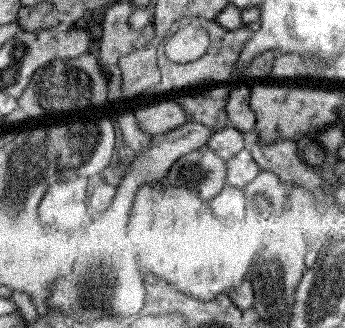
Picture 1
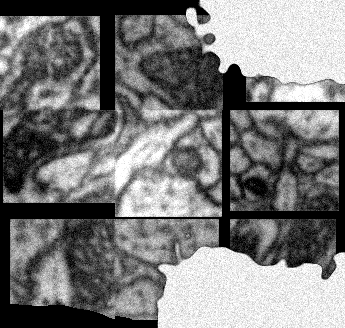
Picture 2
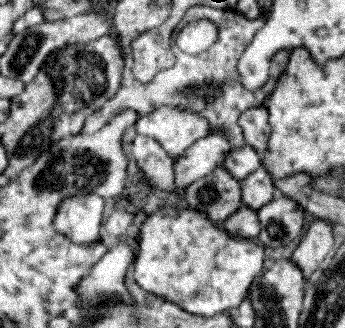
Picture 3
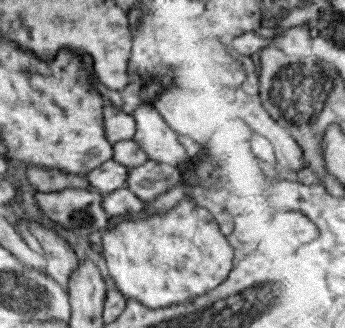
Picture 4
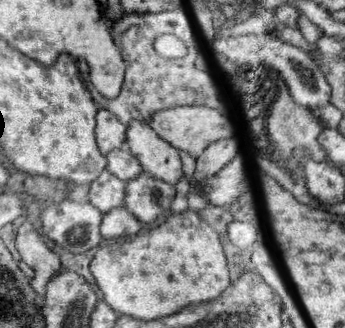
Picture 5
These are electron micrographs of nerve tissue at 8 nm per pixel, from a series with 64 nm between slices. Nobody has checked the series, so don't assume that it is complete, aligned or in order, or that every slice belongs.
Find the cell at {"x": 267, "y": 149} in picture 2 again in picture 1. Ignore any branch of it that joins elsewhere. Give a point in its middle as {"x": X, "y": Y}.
{"x": 282, "y": 157}

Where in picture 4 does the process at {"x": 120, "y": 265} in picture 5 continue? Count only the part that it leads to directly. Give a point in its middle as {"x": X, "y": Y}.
{"x": 199, "y": 258}

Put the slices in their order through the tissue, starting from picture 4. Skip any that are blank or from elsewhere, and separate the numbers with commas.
4, 5, 3, 1, 2

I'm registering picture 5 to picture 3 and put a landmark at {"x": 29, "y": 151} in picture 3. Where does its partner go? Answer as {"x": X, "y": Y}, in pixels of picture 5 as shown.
{"x": 290, "y": 176}

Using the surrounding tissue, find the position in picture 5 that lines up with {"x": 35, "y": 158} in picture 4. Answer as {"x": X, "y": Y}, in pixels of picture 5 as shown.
{"x": 33, "y": 169}

